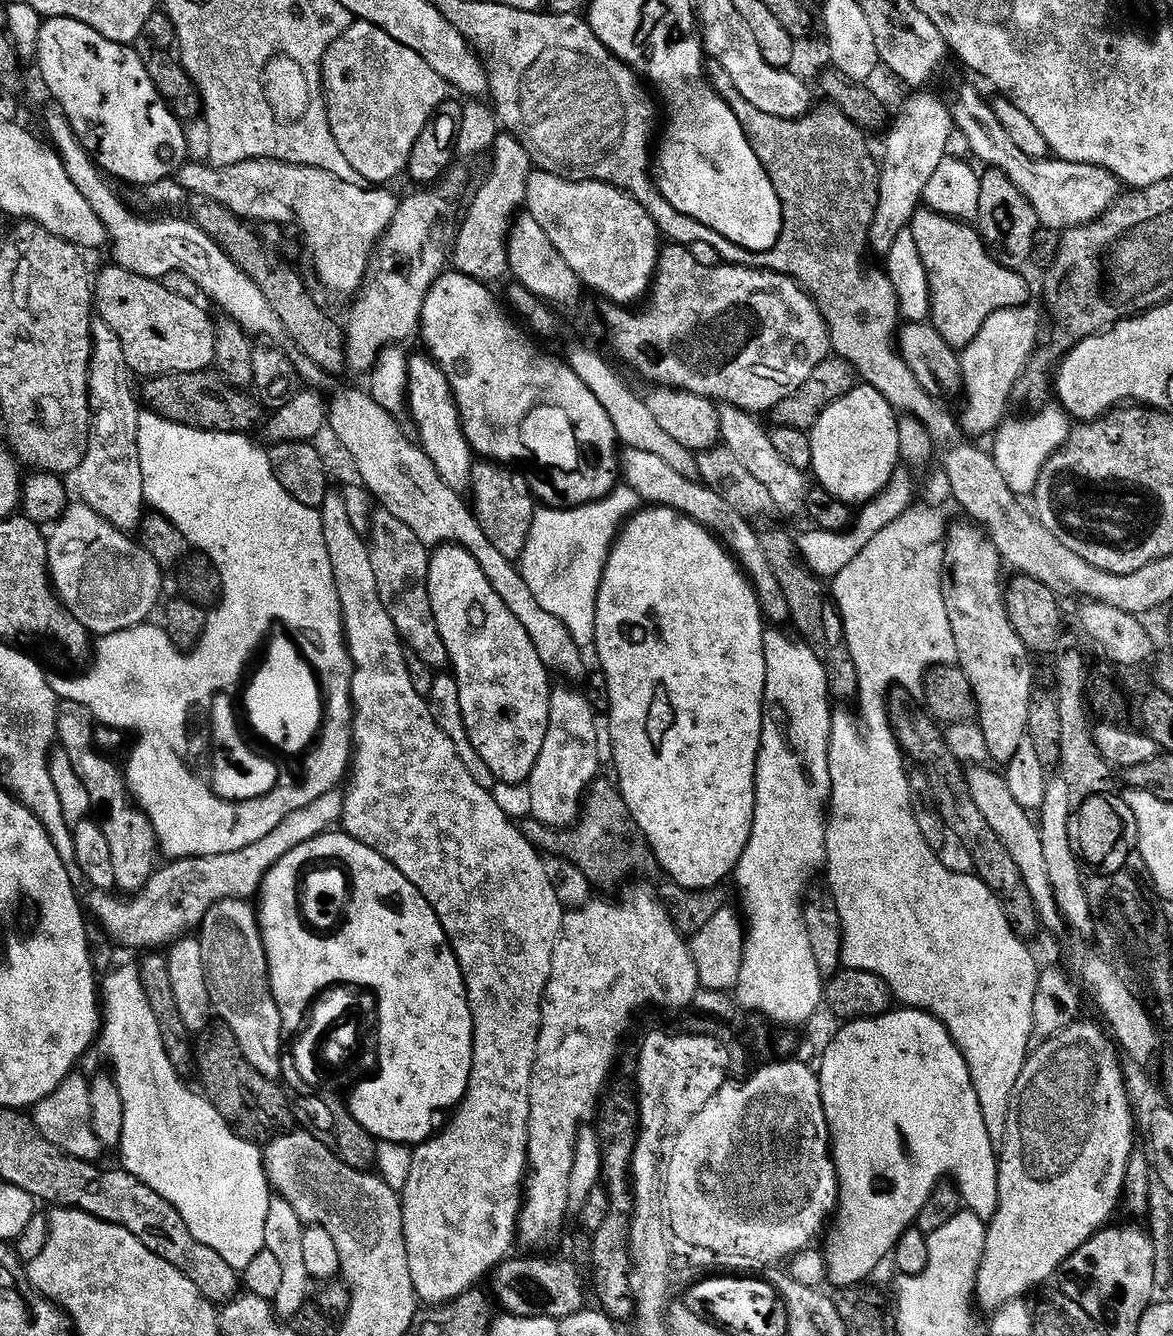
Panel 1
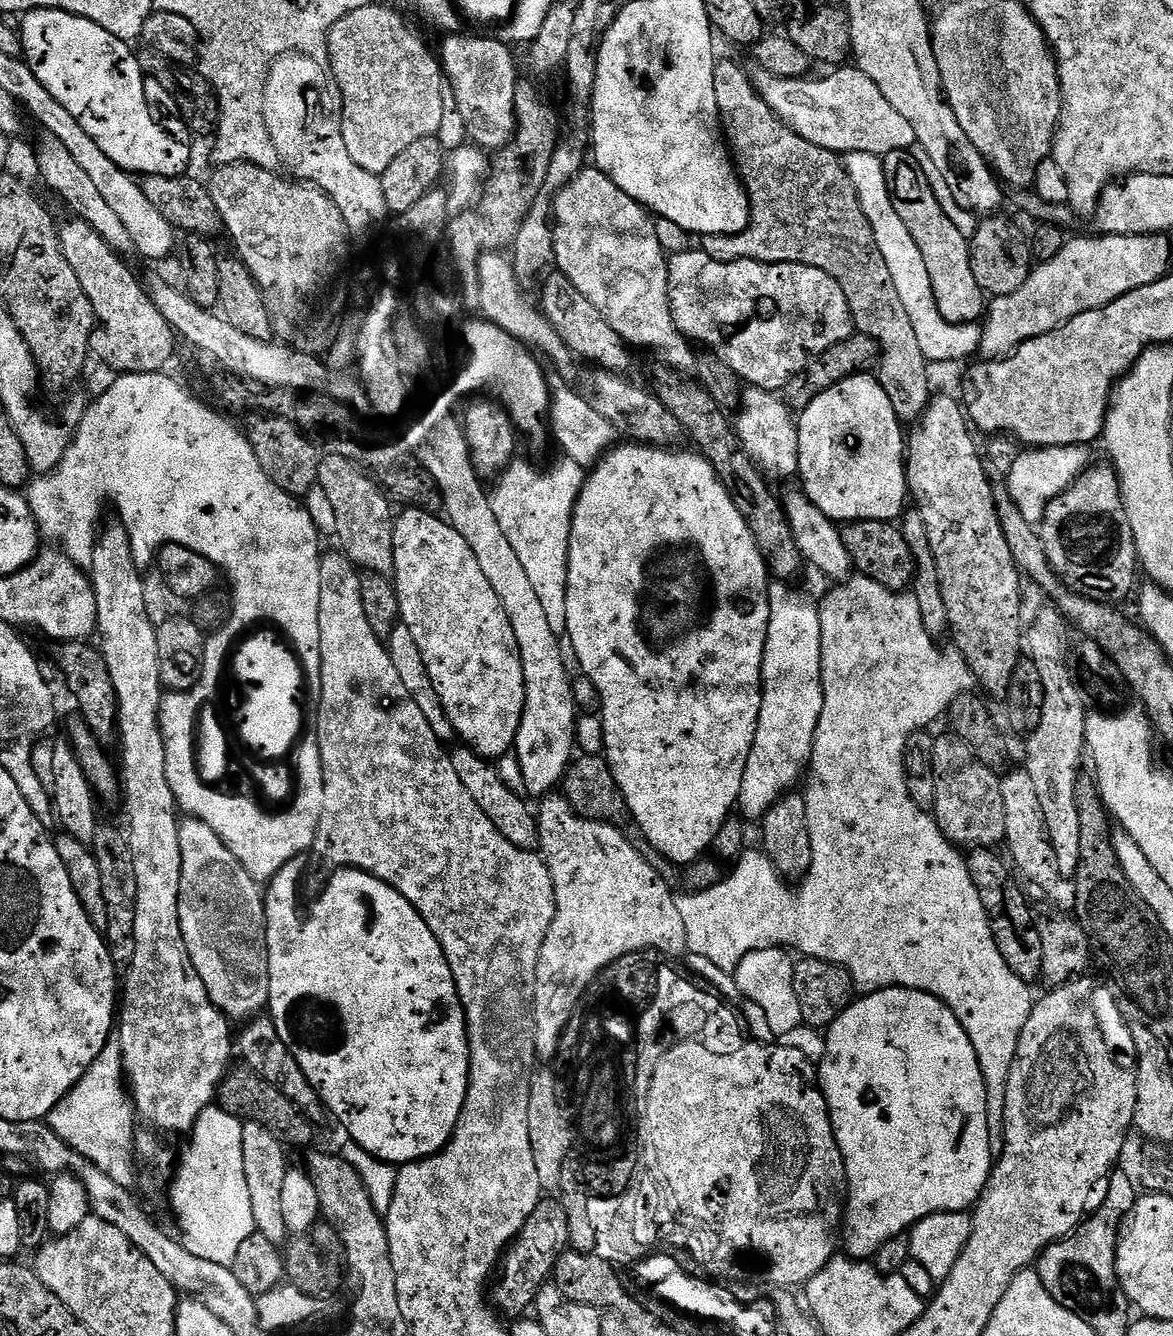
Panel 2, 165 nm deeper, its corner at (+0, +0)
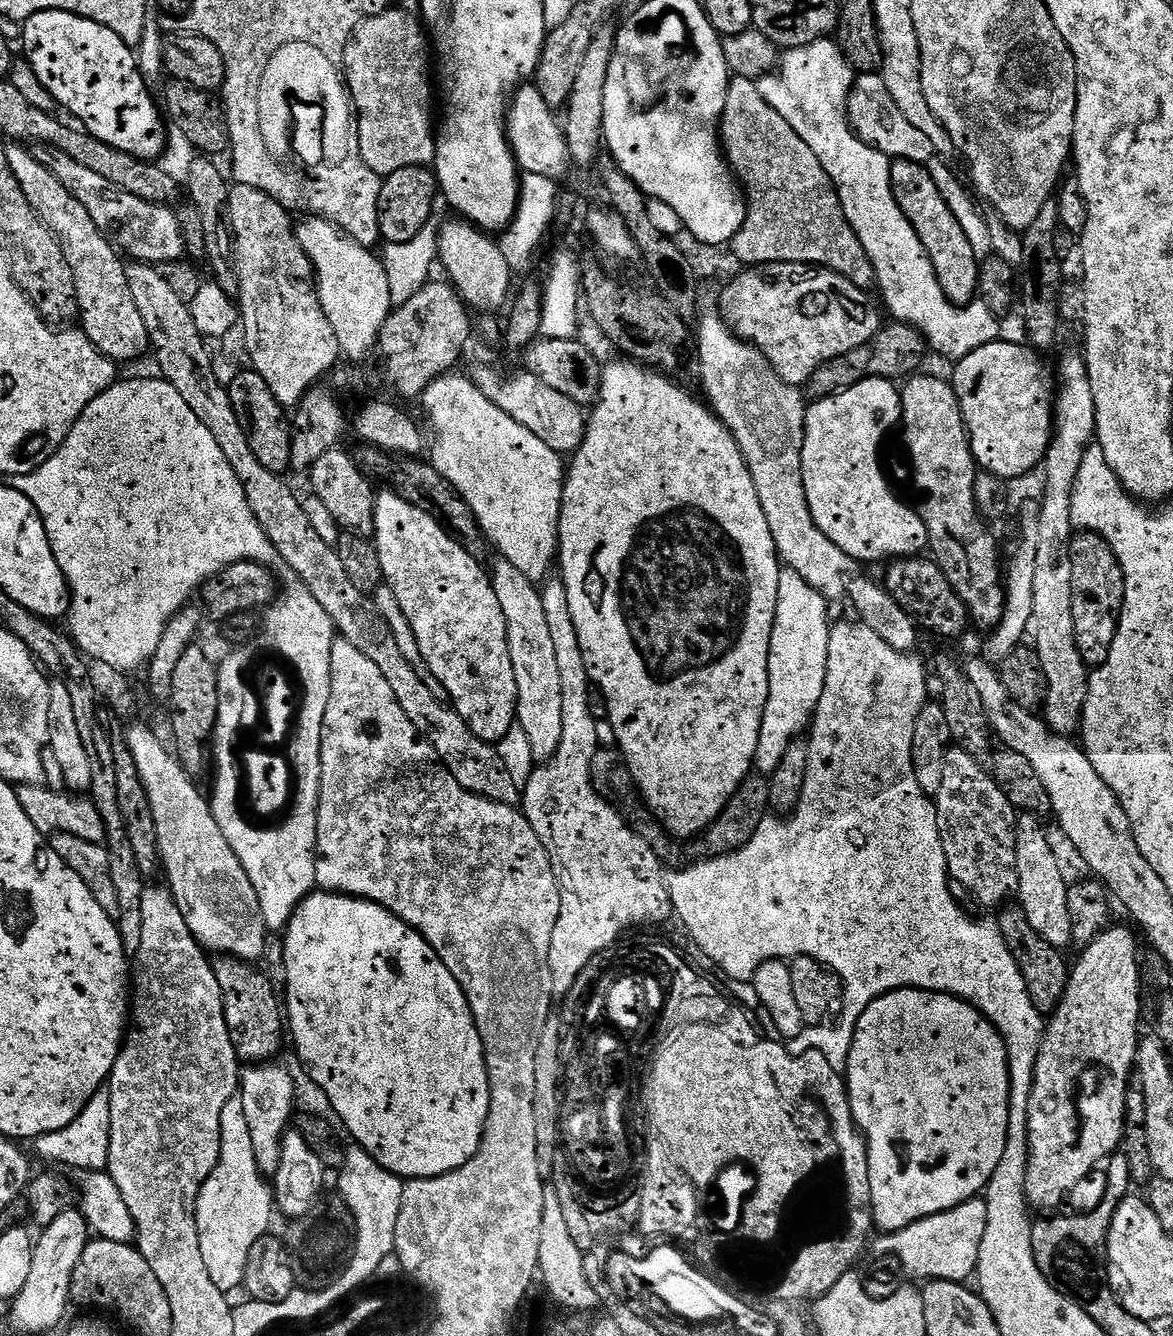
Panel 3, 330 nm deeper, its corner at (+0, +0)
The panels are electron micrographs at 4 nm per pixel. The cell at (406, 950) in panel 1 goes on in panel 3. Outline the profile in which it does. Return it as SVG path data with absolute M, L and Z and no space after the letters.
M327 890L313 891L301 900L295 912L288 919L284 934L284 980L288 983L286 1024L290 1029L290 1036L292 1032L292 1044L296 1047L296 1052L300 1055L301 1062L308 1067L309 1078L324 1091L324 1096L332 1103L332 1108L336 1111L337 1118L348 1127L349 1134L353 1136L351 1139L364 1148L386 1171L392 1172L393 1175L399 1178L425 1180L428 1176L444 1176L447 1172L453 1172L462 1166L466 1166L466 1162L470 1162L474 1158L476 1151L480 1149L480 1140L484 1137L484 1124L490 1118L488 1115L490 1110L490 1086L488 1085L488 1071L484 1065L484 1047L480 1041L480 1035L476 1029L472 1011L462 994L462 990L458 986L458 982L454 978L454 974L450 974L450 970L446 970L442 958L438 958L438 954L434 954L434 950L426 942L426 938L422 938L420 932L410 927L406 922L402 922L402 918L398 918L393 912L383 908L382 905L374 903L373 900L363 900L361 896L345 896L339 892L329 892Z

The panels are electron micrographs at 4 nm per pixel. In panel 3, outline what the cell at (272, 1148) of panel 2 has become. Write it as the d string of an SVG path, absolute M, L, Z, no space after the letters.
M256 1062L245 1067L240 1074L238 1097L242 1102L246 1126L249 1127L250 1151L261 1169L271 1169L280 1158L280 1141L284 1137L288 1119L292 1116L292 1099L296 1084L292 1076L277 1062Z

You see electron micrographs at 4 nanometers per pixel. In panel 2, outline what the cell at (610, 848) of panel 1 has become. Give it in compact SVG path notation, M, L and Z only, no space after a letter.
M584 756L575 761L569 767L566 779L563 781L562 790L572 804L578 815L585 816L587 820L597 820L603 824L609 824L620 829L625 834L630 834L634 850L646 858L646 862L657 874L668 884L668 887L680 894L693 894L695 892L705 892L720 884L729 875L730 866L744 855L746 845L744 845L744 824L743 819L729 818L724 823L724 829L716 836L714 853L720 860L708 860L701 858L695 864L687 866L677 866L673 860L668 860L662 853L652 845L649 840L644 839L642 830L636 826L636 820L628 809L626 798L618 786L618 782L612 773L612 767L608 765L607 759L600 756Z

